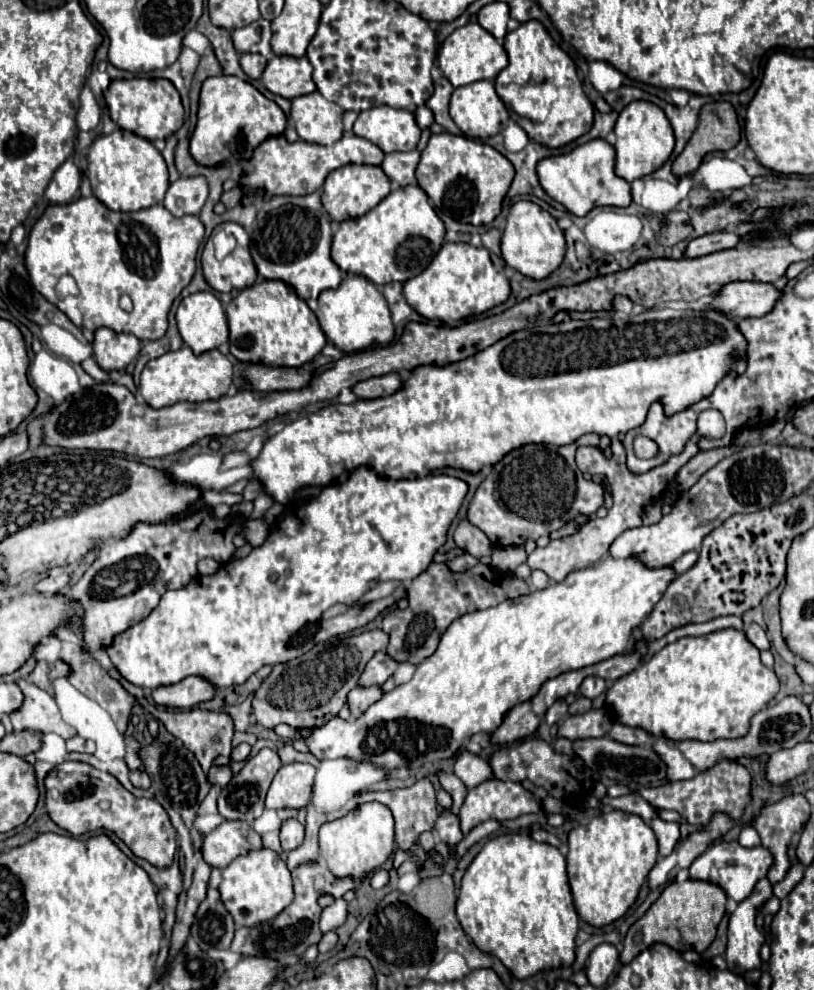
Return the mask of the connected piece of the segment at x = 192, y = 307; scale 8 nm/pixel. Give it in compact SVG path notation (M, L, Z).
M195 292L181 300L177 326L183 342L203 354L229 342L229 326L221 302L211 292Z

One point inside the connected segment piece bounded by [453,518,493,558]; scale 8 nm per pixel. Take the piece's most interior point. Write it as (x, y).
(468, 537)

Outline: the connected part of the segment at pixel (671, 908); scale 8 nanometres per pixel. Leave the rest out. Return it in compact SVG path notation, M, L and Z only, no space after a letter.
M685 880L669 884L661 892L657 902L647 910L647 914L629 928L623 940L625 948L621 952L621 964L629 964L633 956L637 956L641 950L649 948L655 942L667 944L675 950L705 952L715 940L715 932L725 916L725 910L727 910L727 894L717 884L703 880Z

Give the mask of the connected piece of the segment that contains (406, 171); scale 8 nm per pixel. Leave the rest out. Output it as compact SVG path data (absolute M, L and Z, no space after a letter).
M391 152L385 154L385 160L381 164L387 178L397 186L411 186L415 184L415 170L419 164L419 152Z

